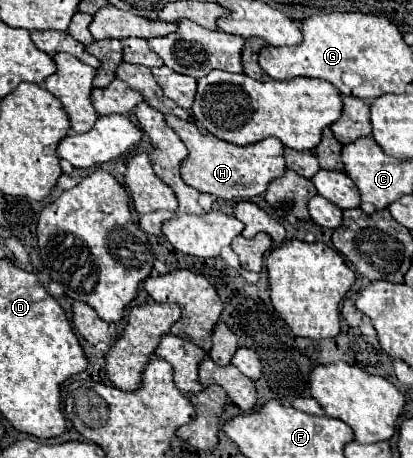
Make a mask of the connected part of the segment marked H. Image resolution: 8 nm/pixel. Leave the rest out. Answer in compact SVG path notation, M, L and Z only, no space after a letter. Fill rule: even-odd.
M174 115L166 117L166 123L180 135L180 139L184 141L184 145L190 151L190 155L184 161L184 167L180 171L184 175L184 181L202 193L210 193L210 195L216 195L226 201L252 199L252 197L262 195L268 189L268 185L274 179L282 177L286 171L284 145L276 137L268 137L262 143L254 143L252 147L240 147L240 145L232 145L228 141L220 141L218 137L204 131L196 123L182 121Z

